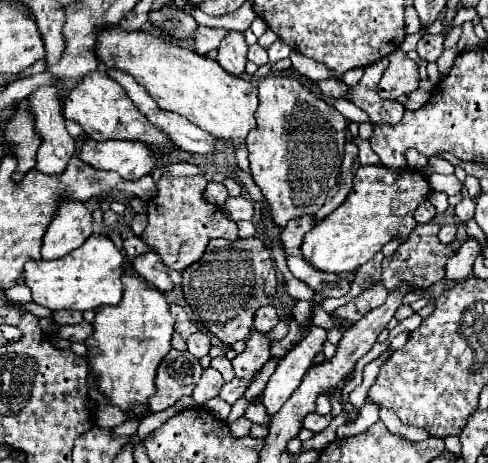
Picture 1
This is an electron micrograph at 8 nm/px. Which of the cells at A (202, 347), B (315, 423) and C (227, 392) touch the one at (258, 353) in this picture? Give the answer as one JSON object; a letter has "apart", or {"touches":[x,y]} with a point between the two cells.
{"A":"apart","B":"apart","C":{"touches":[243,378]}}

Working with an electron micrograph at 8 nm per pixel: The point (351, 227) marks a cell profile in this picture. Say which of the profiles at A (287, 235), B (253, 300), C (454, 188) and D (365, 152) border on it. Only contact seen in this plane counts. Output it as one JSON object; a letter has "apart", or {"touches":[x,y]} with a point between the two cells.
{"A":{"touches":[303,239]},"B":"apart","C":{"touches":[429,183]},"D":{"touches":[370,164]}}

